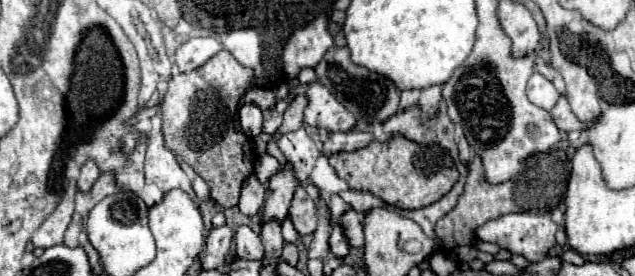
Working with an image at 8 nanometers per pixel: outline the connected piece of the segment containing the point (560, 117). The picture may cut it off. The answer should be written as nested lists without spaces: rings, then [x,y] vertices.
[[[562,95],[560,99],[558,99],[558,103],[556,103],[556,107],[550,111],[550,115],[552,115],[552,119],[554,119],[554,123],[562,129],[562,131],[574,131],[574,129],[578,129],[578,131],[586,131],[592,123],[584,123],[584,121],[578,121],[576,117],[574,117],[574,113],[570,111],[570,105],[568,105],[568,101],[566,101],[566,97]]]

